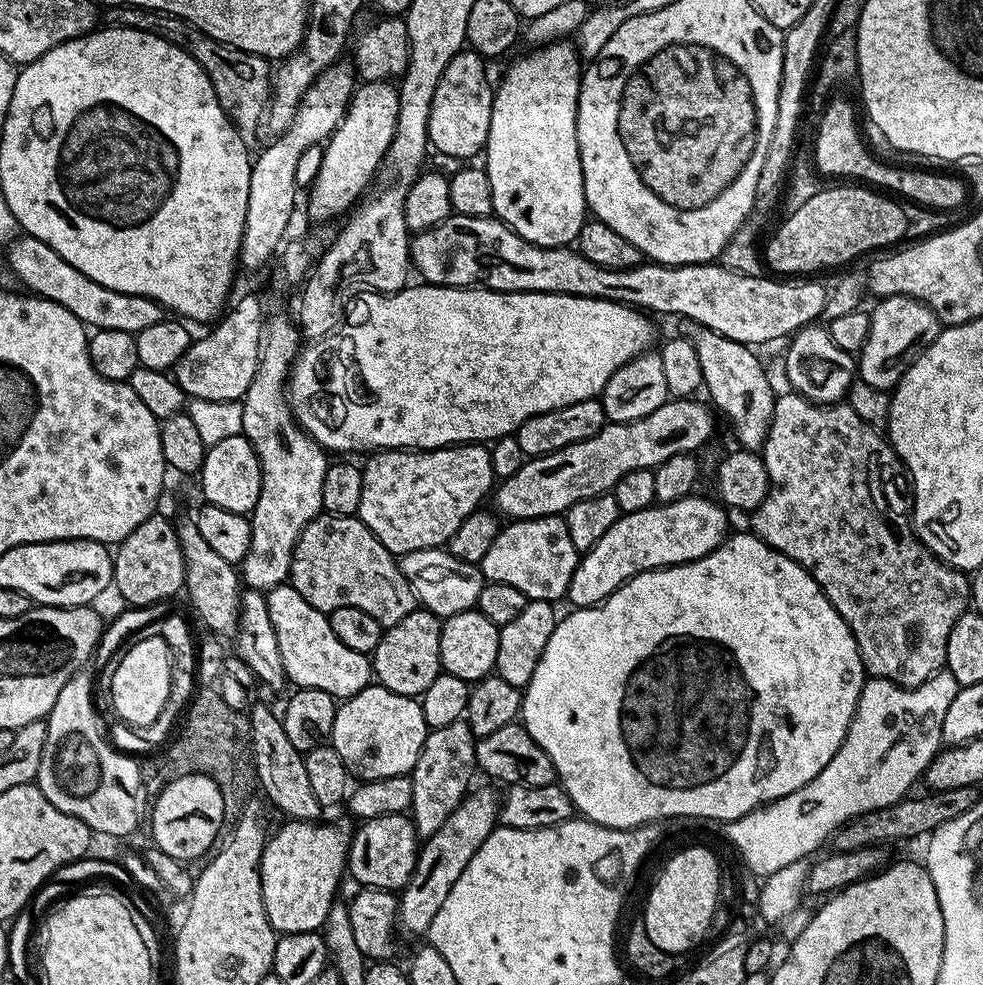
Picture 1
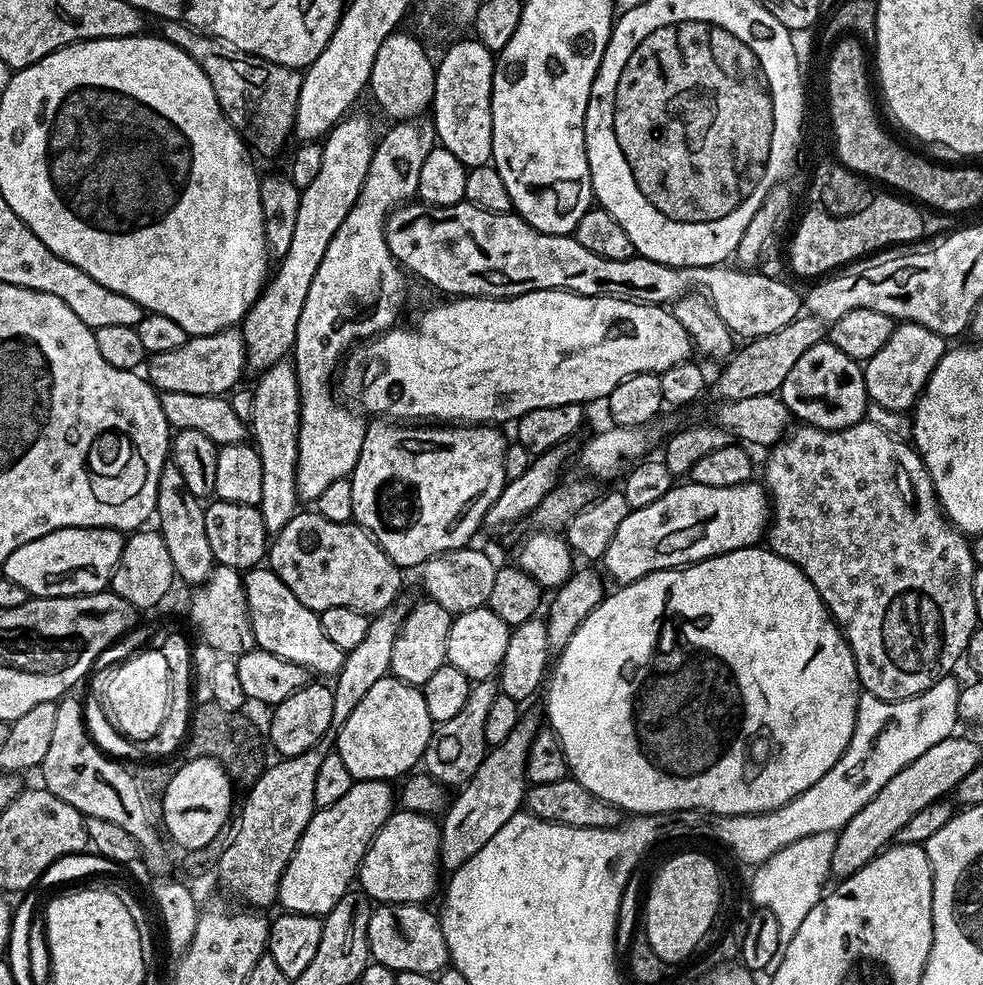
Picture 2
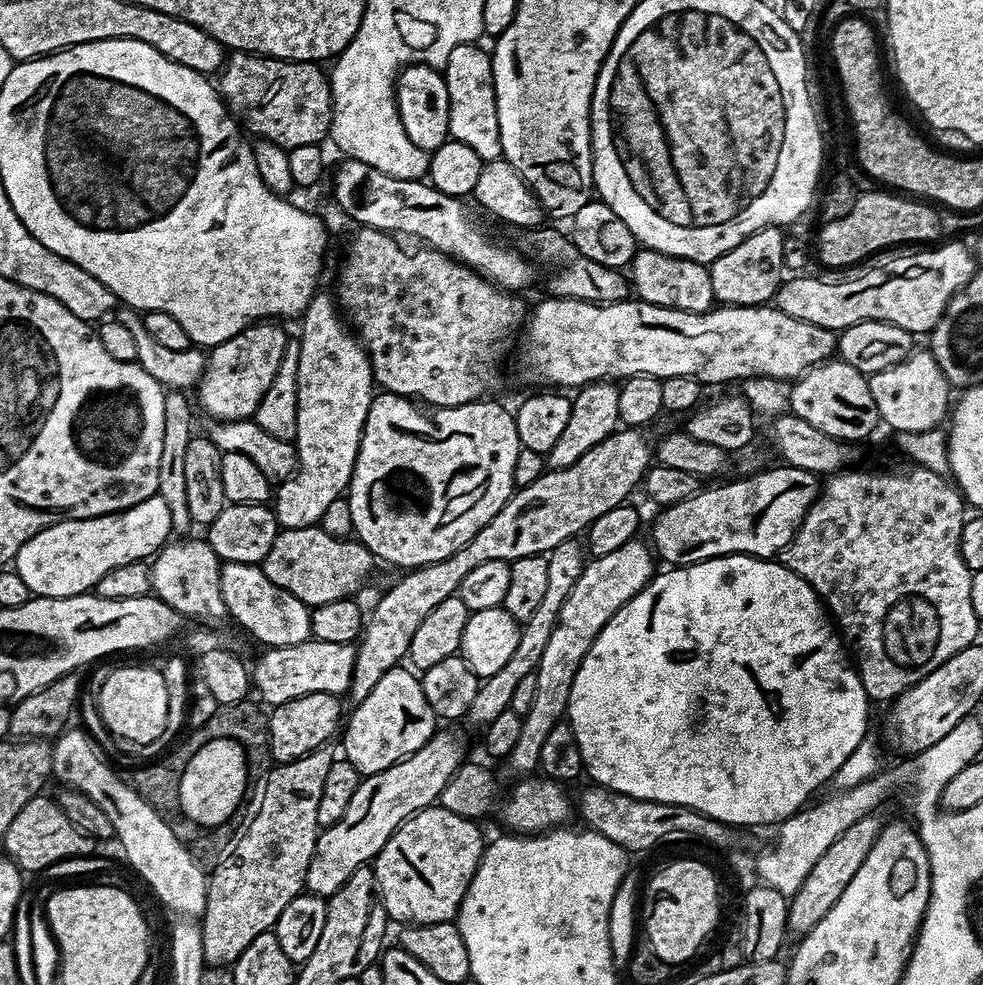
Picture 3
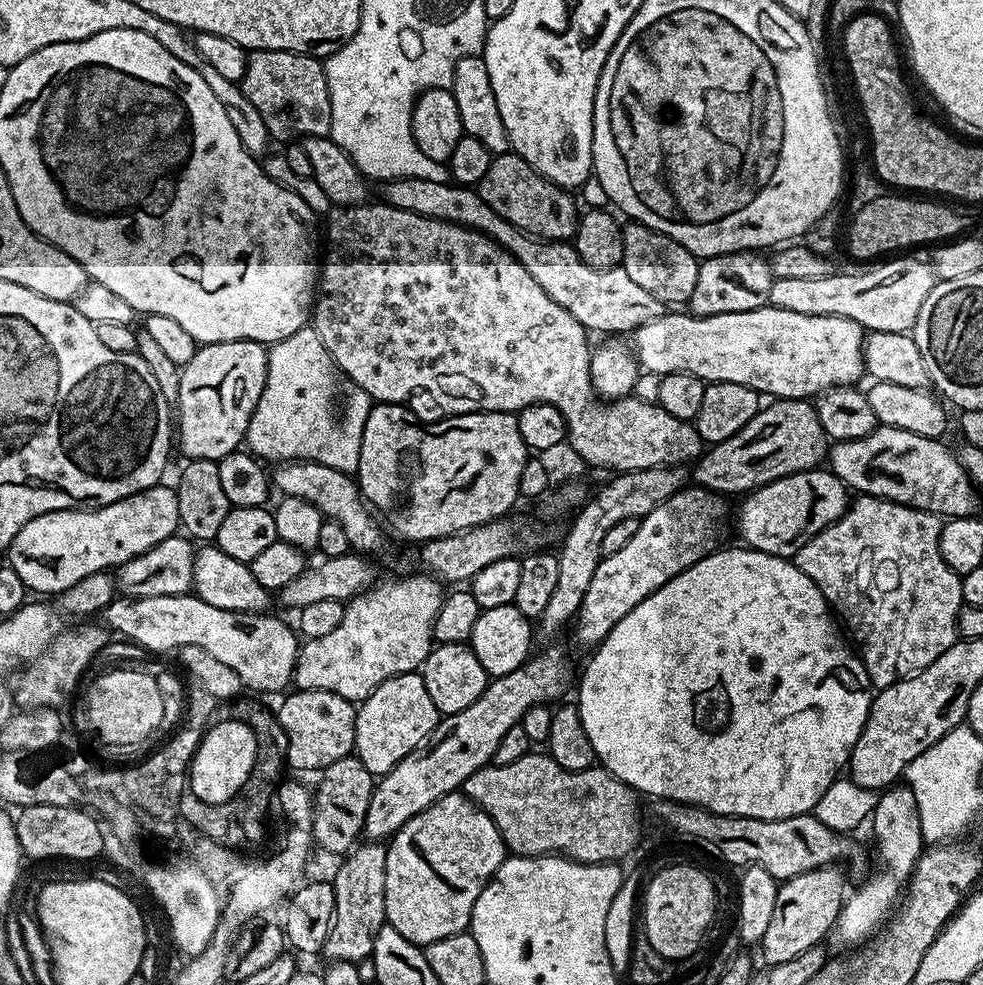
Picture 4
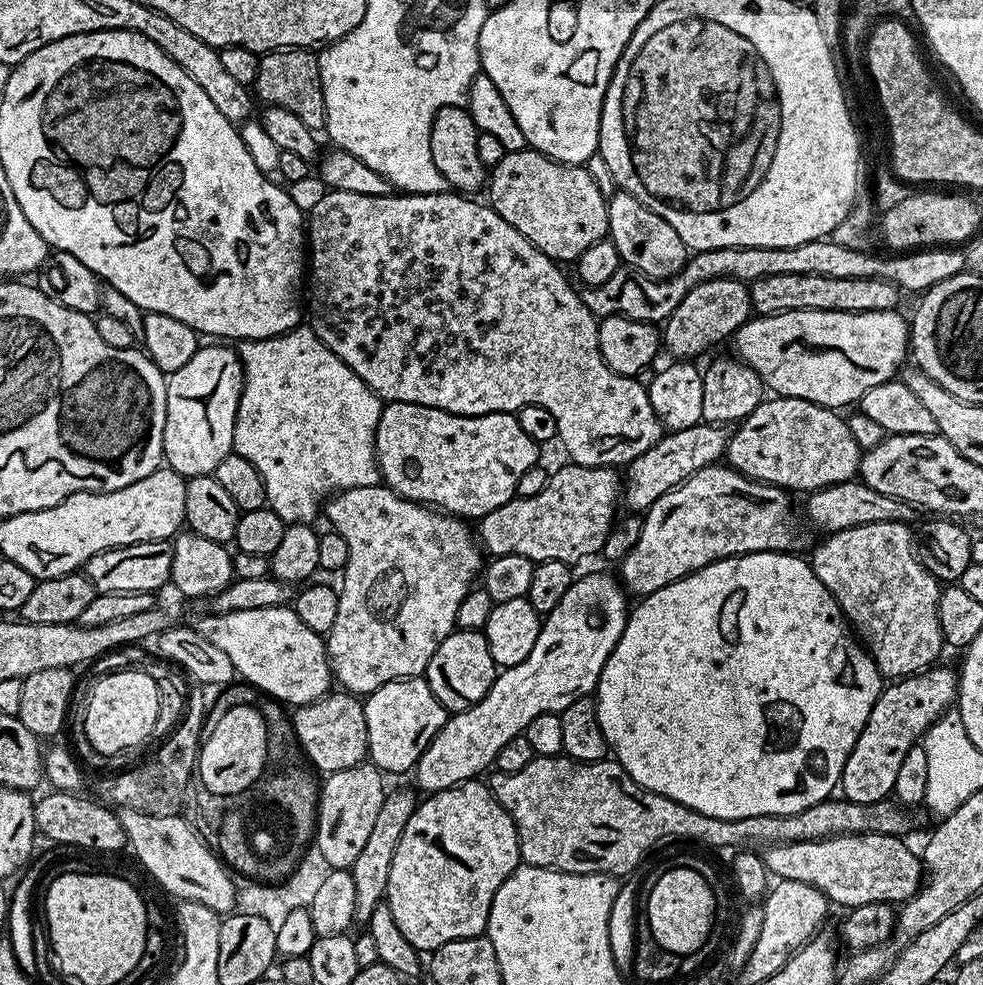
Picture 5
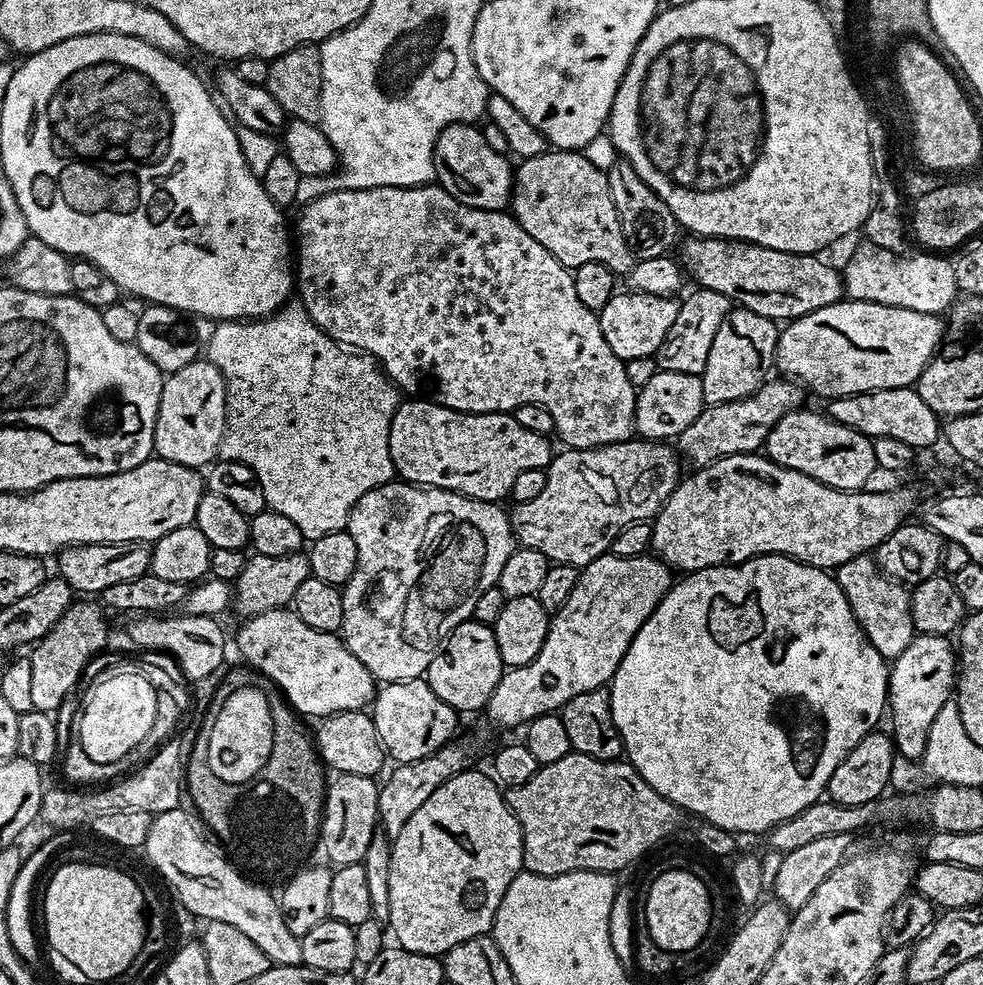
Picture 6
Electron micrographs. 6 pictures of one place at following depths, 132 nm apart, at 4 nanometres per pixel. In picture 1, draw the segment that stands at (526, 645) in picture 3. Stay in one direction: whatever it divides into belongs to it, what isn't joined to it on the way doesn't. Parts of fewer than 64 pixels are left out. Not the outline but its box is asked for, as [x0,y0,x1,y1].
[410,719,477,838]

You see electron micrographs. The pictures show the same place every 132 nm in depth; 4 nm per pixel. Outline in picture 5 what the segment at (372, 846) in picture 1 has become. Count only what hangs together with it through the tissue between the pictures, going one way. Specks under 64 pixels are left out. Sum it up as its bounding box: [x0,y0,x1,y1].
[386,779,521,954]

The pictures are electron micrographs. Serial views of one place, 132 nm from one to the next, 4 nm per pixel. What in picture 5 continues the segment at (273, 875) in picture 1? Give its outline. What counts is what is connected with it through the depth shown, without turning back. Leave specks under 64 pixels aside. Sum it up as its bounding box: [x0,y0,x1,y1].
[415,572,630,793]

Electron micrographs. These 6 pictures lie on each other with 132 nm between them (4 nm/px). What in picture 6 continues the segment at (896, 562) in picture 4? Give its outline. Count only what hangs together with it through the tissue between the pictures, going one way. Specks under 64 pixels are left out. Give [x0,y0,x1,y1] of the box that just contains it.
[834,555,917,661]

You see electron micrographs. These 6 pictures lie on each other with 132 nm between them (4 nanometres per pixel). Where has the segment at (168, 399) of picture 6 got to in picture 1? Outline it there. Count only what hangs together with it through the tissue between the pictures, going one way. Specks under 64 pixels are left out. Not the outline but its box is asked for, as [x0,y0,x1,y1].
[307,80,399,219]

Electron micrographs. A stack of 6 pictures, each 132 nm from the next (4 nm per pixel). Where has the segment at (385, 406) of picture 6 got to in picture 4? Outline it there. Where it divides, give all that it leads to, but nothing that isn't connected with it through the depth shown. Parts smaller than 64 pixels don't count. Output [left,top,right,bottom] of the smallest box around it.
[244,326,374,473]

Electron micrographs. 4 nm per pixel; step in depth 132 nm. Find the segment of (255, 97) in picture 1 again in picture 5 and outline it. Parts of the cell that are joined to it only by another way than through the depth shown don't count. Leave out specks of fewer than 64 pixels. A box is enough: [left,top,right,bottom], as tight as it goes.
[254,48,326,130]

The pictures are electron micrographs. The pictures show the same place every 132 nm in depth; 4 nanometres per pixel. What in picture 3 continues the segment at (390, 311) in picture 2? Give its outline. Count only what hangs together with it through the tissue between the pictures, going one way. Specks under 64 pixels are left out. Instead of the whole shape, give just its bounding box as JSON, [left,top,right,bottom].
[274,290,374,528]

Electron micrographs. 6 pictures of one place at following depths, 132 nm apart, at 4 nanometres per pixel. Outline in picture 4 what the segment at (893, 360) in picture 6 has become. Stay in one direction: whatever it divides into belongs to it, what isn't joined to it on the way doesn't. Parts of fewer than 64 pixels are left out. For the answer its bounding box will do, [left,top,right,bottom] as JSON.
[634,306,865,400]

